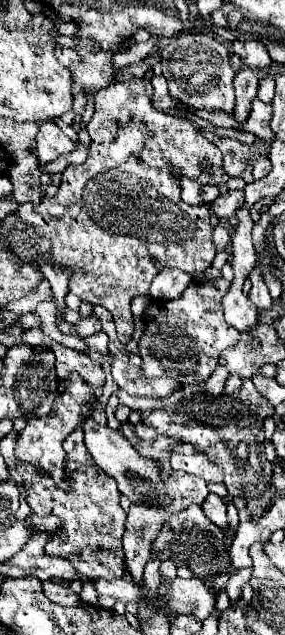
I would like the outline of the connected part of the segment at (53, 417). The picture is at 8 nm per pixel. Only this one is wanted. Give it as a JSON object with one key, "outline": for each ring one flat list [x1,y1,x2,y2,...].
{"outline":[[72,371,66,379,58,381,58,387,62,387,62,391,58,391,52,411,42,419,28,419,26,427,18,433,16,459,26,461,26,463,34,463,38,467,38,471,52,477,58,487,62,487,64,491,70,491,70,485,66,479,68,475,64,471,66,453,62,451,62,441,66,439,68,433,72,433,82,423,82,419,86,419,84,409,92,399,96,399,96,395,94,395,92,387,76,371]]}

